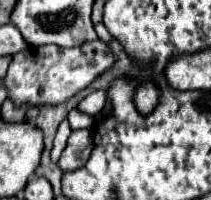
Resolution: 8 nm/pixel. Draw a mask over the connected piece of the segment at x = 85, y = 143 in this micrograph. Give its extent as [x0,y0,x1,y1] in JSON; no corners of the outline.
[58,129,94,173]

